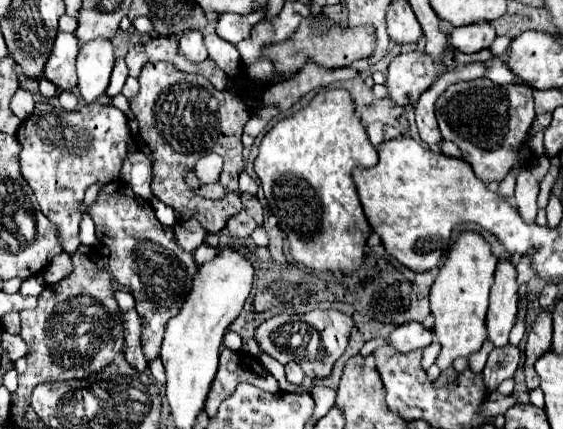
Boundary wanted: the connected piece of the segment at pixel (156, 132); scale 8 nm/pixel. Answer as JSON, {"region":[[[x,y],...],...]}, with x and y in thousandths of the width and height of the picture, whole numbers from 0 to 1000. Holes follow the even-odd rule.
{"region":[[[261,147],[247,175],[247,217],[229,235],[240,277],[233,291],[233,329],[272,380],[268,445],[279,464],[300,478],[318,515],[350,510],[371,543],[389,543],[410,501],[428,492],[421,459],[421,413],[432,399],[432,333],[428,310],[446,268],[432,231],[407,212],[385,212],[361,175],[336,175],[311,166],[297,147]],[[357,357],[385,357],[400,385],[389,427],[403,436],[407,455],[389,469],[371,469],[346,455],[325,417],[325,394],[343,389]]]}

